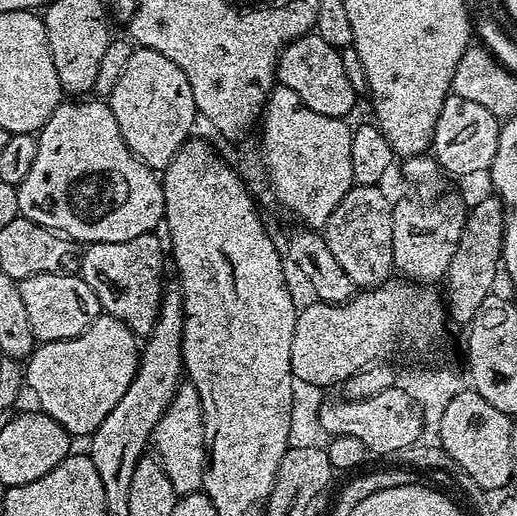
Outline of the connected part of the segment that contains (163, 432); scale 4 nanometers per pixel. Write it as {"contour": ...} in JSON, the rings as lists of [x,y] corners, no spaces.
{"contour":[[[188,380],[178,387],[172,404],[168,404],[164,416],[160,416],[152,435],[152,450],[177,494],[181,496],[201,490],[207,464],[204,416],[200,392],[196,392]]]}

